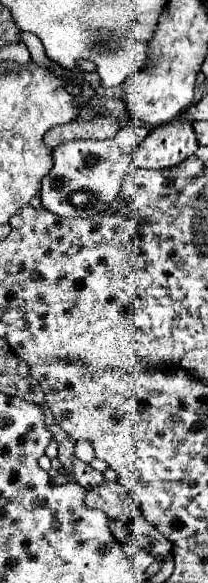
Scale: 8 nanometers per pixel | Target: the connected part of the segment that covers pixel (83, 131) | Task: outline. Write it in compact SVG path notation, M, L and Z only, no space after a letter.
M96 115L90 121L70 121L64 125L52 127L48 135L44 135L46 147L54 149L64 141L72 139L110 139L120 131L120 125L110 115Z

